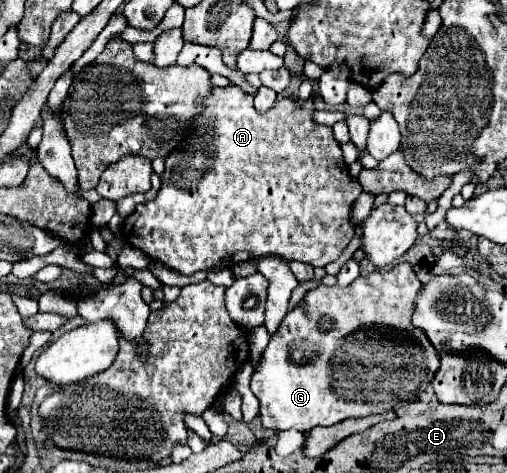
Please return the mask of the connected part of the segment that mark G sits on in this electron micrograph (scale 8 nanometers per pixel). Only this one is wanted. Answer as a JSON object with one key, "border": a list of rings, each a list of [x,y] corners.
{"border":[[[398,263],[390,271],[374,271],[374,273],[370,273],[370,277],[358,277],[348,287],[336,287],[336,285],[324,287],[324,285],[320,285],[320,287],[308,291],[304,295],[304,299],[300,301],[300,305],[296,305],[296,309],[284,317],[280,329],[270,337],[266,351],[262,353],[258,365],[252,373],[252,391],[260,399],[262,425],[268,429],[274,429],[274,431],[286,431],[286,429],[310,431],[318,425],[322,425],[322,427],[336,425],[348,417],[366,417],[372,413],[386,413],[386,411],[394,409],[394,405],[400,401],[418,399],[418,393],[424,391],[432,383],[432,377],[440,367],[440,355],[436,355],[436,349],[432,347],[432,343],[428,343],[428,337],[424,335],[424,331],[412,327],[412,315],[414,315],[416,299],[418,299],[418,293],[422,291],[422,287],[424,285],[420,283],[414,267],[410,263]]]}

